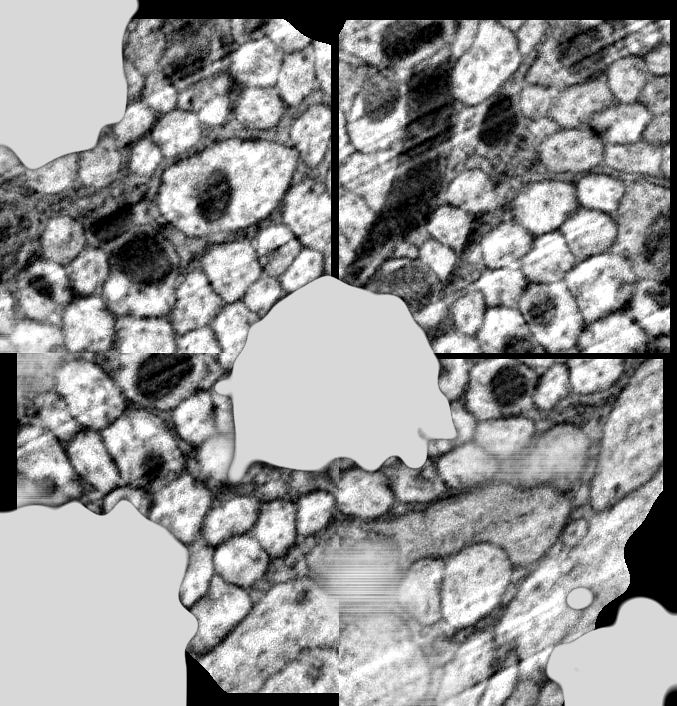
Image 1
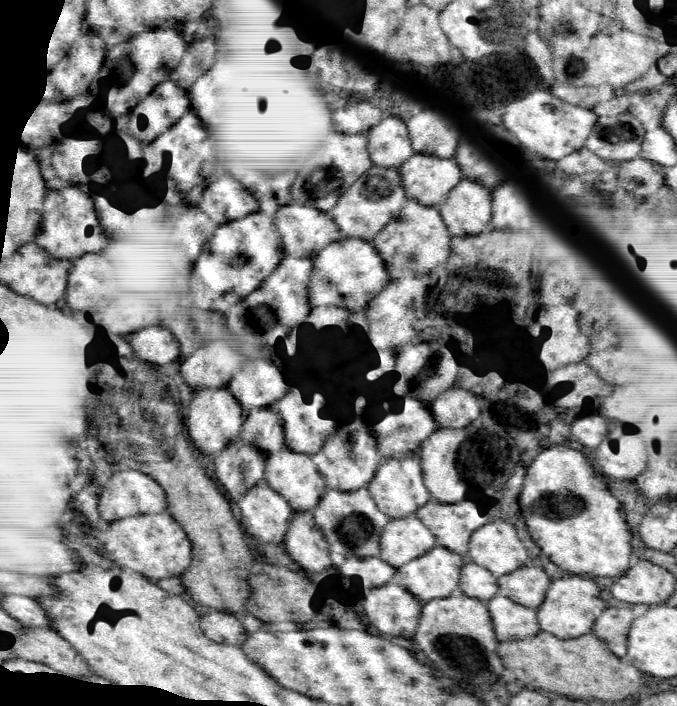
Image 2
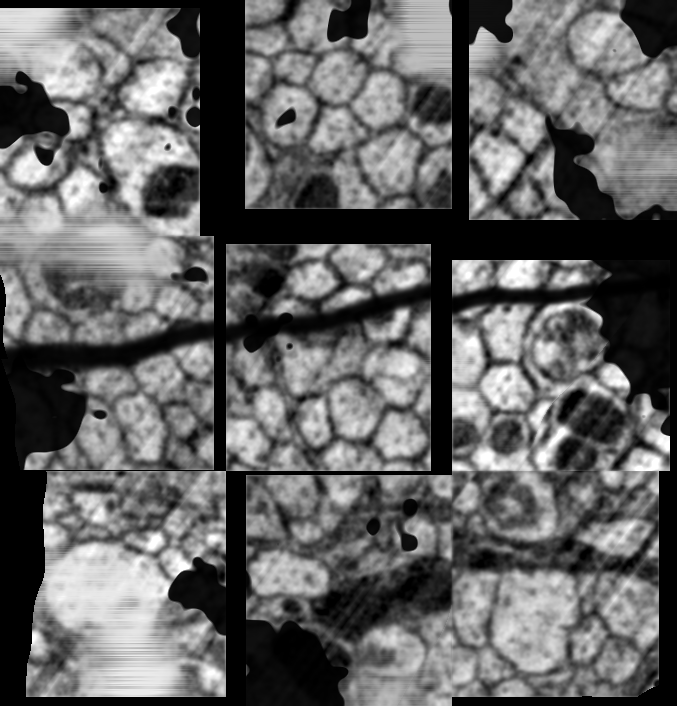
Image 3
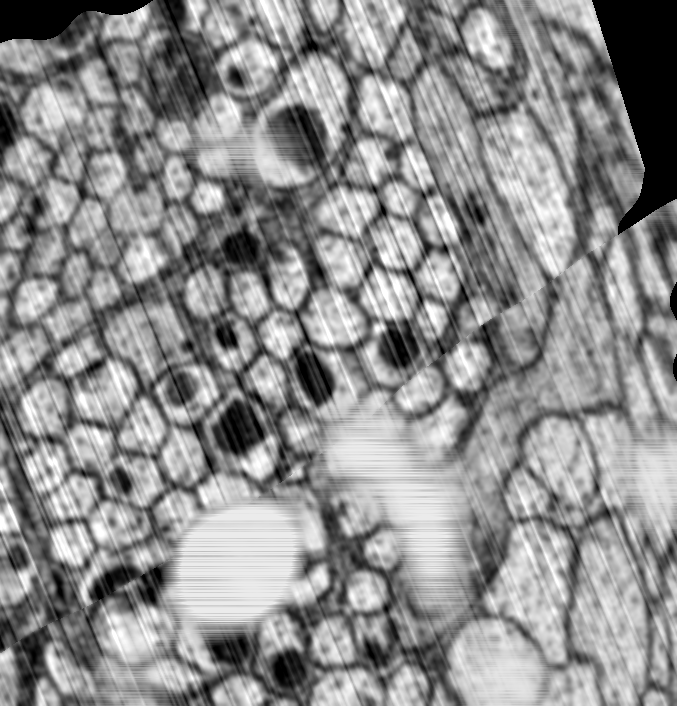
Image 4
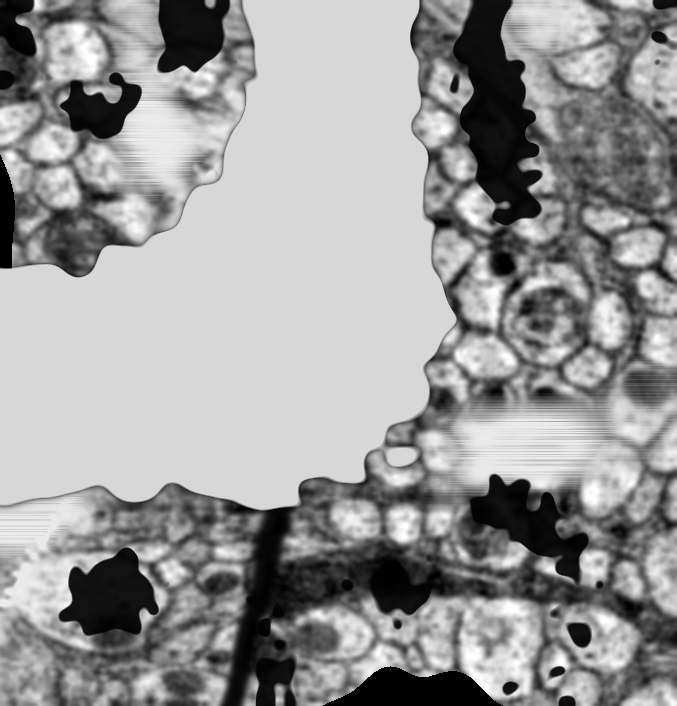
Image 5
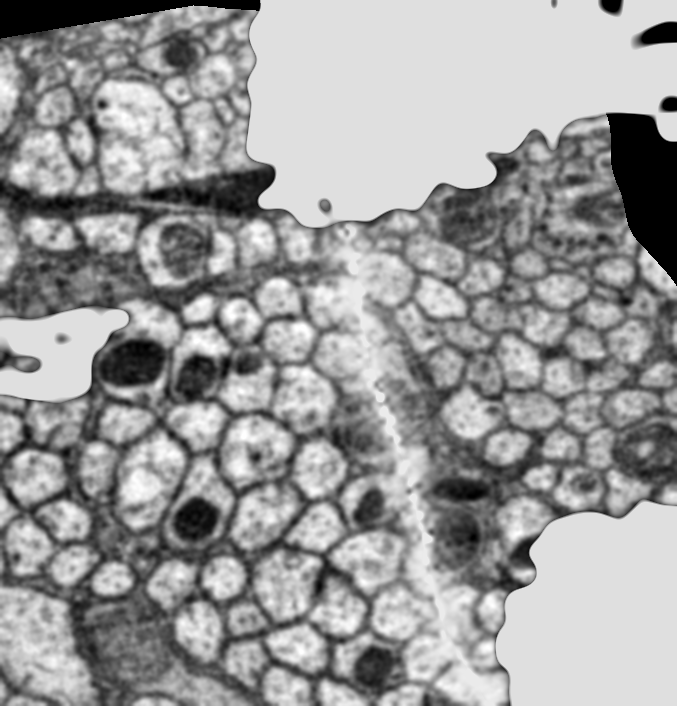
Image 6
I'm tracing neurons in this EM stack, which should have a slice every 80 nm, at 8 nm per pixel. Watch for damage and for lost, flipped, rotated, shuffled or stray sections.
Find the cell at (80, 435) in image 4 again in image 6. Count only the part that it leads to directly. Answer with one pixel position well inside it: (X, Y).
(290, 342)

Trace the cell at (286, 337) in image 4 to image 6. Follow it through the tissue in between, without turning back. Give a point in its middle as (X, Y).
(367, 560)

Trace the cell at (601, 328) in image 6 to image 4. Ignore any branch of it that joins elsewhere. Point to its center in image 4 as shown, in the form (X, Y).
(28, 159)

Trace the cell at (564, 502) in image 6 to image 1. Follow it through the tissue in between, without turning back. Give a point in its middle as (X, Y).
(179, 130)

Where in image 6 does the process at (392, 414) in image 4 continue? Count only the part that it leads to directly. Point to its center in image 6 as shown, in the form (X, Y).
(243, 621)

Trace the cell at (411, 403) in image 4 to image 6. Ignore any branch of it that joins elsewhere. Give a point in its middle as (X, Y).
(299, 646)

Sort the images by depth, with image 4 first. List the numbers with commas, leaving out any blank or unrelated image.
4, 3, 5, 1, 2, 6

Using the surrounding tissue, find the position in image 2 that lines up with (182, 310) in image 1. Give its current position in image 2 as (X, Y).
(441, 508)

